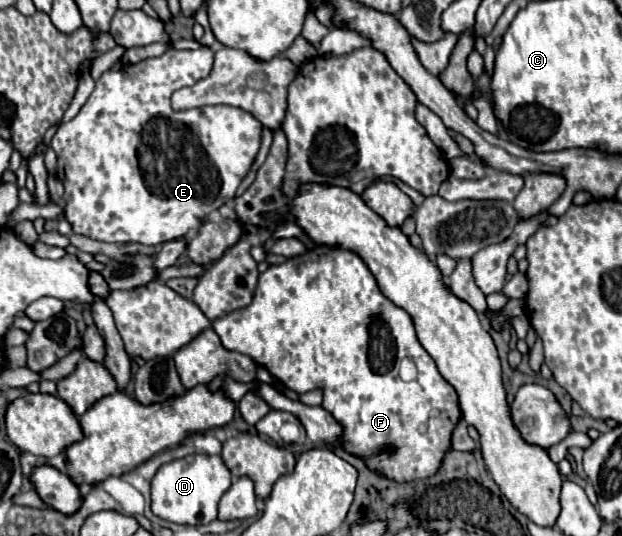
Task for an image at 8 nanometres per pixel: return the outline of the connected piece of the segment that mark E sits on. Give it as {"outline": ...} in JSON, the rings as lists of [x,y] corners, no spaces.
{"outline":[[[199,48],[199,50],[167,50],[163,56],[141,60],[137,64],[127,64],[127,66],[121,66],[119,70],[107,70],[95,82],[95,90],[89,96],[89,100],[85,102],[85,106],[81,108],[81,112],[73,120],[69,120],[57,128],[49,146],[55,150],[55,154],[59,156],[59,162],[63,164],[59,174],[61,174],[61,182],[65,186],[65,202],[67,202],[65,214],[67,214],[67,220],[71,222],[75,234],[83,234],[83,236],[103,240],[103,242],[139,242],[139,244],[147,244],[147,246],[157,246],[167,240],[195,234],[211,210],[217,210],[219,206],[233,200],[233,196],[235,196],[241,180],[247,176],[247,172],[255,160],[255,154],[259,150],[259,144],[261,144],[263,126],[259,124],[259,120],[241,108],[233,108],[233,106],[225,106],[225,104],[191,108],[191,110],[183,110],[183,112],[175,112],[171,108],[171,94],[179,88],[191,86],[191,84],[199,82],[201,78],[209,76],[211,64],[213,64],[213,50]]]}

